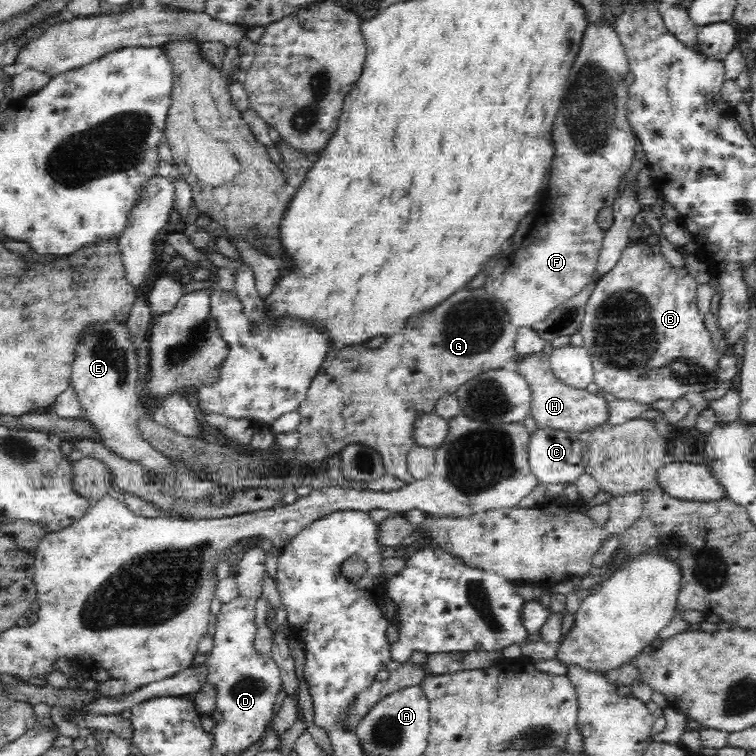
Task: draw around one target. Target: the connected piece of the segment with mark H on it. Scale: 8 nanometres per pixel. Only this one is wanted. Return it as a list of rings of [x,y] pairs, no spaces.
[[[541,351],[534,356],[526,356],[526,358],[518,360],[513,367],[524,376],[528,385],[530,385],[532,391],[530,411],[537,426],[565,430],[565,432],[577,435],[592,430],[599,424],[608,423],[608,400],[611,398],[603,393],[567,388],[567,386],[555,380],[549,364],[548,358]]]

